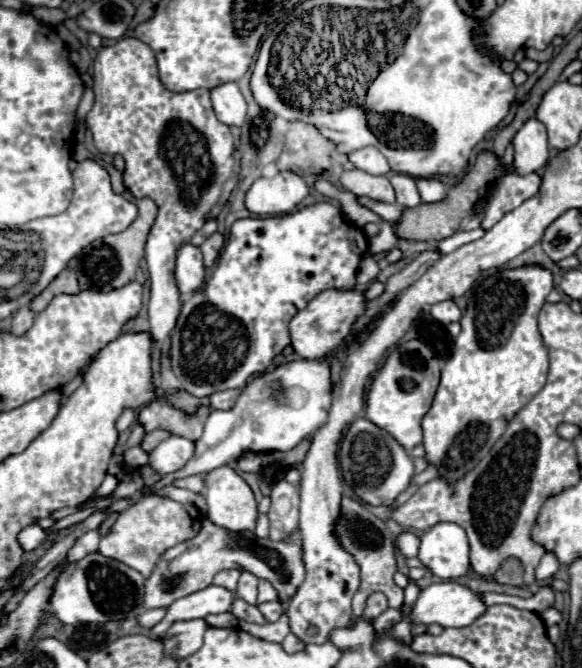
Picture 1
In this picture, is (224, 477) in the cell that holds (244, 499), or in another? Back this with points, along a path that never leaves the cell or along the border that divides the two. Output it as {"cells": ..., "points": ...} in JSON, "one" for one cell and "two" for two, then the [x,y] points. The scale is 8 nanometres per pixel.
{"cells":"one","points":[[227,494]]}

